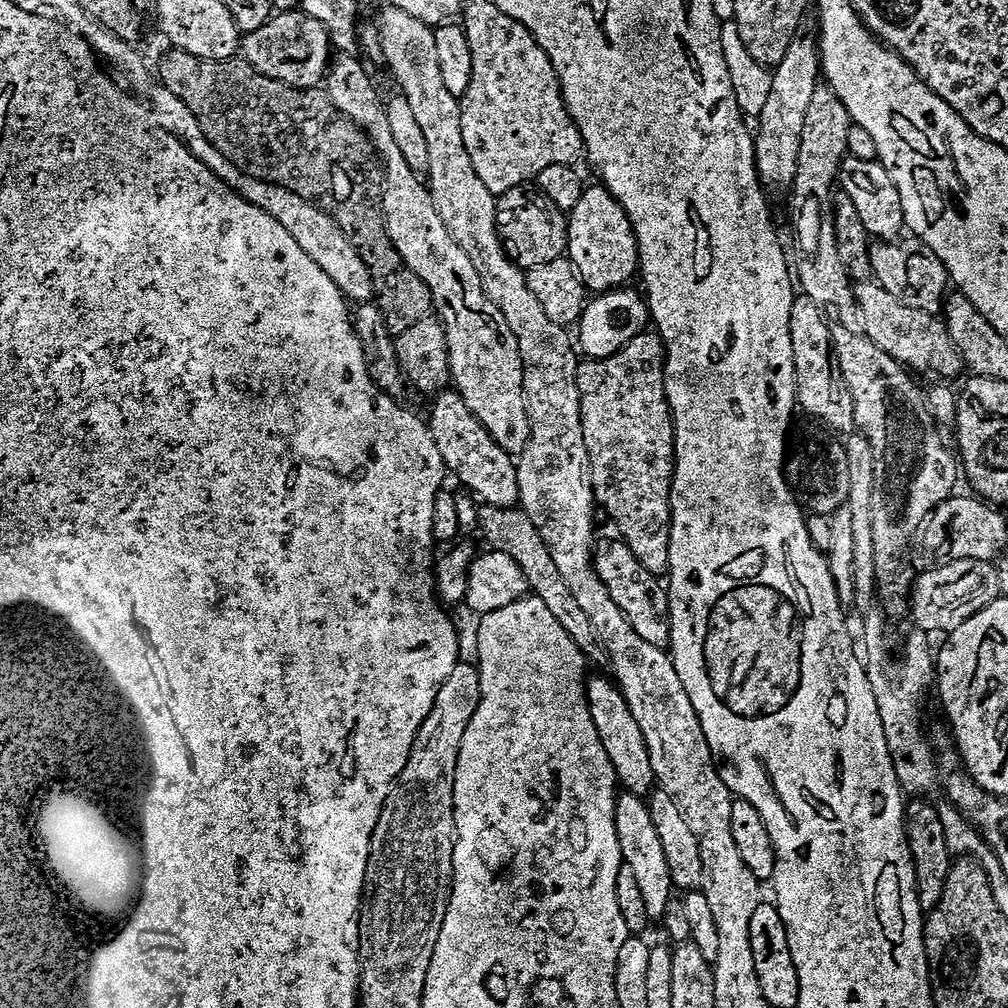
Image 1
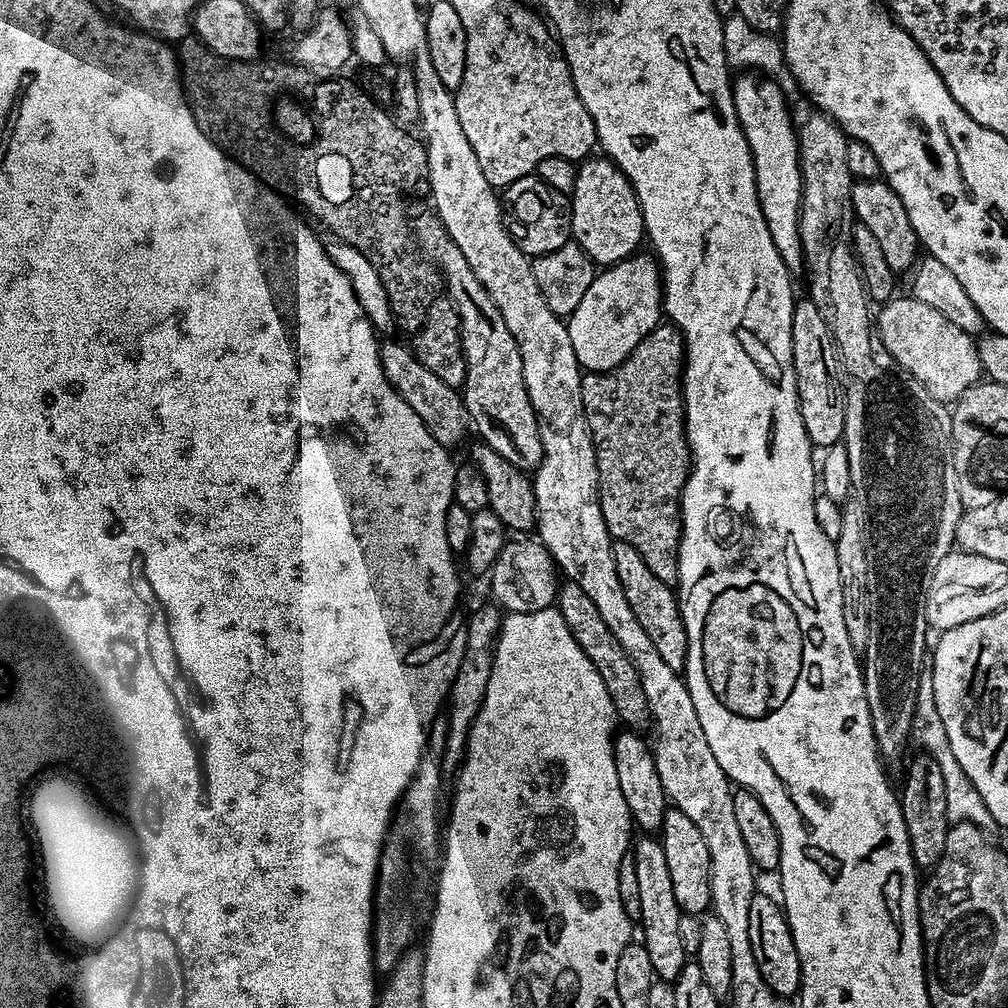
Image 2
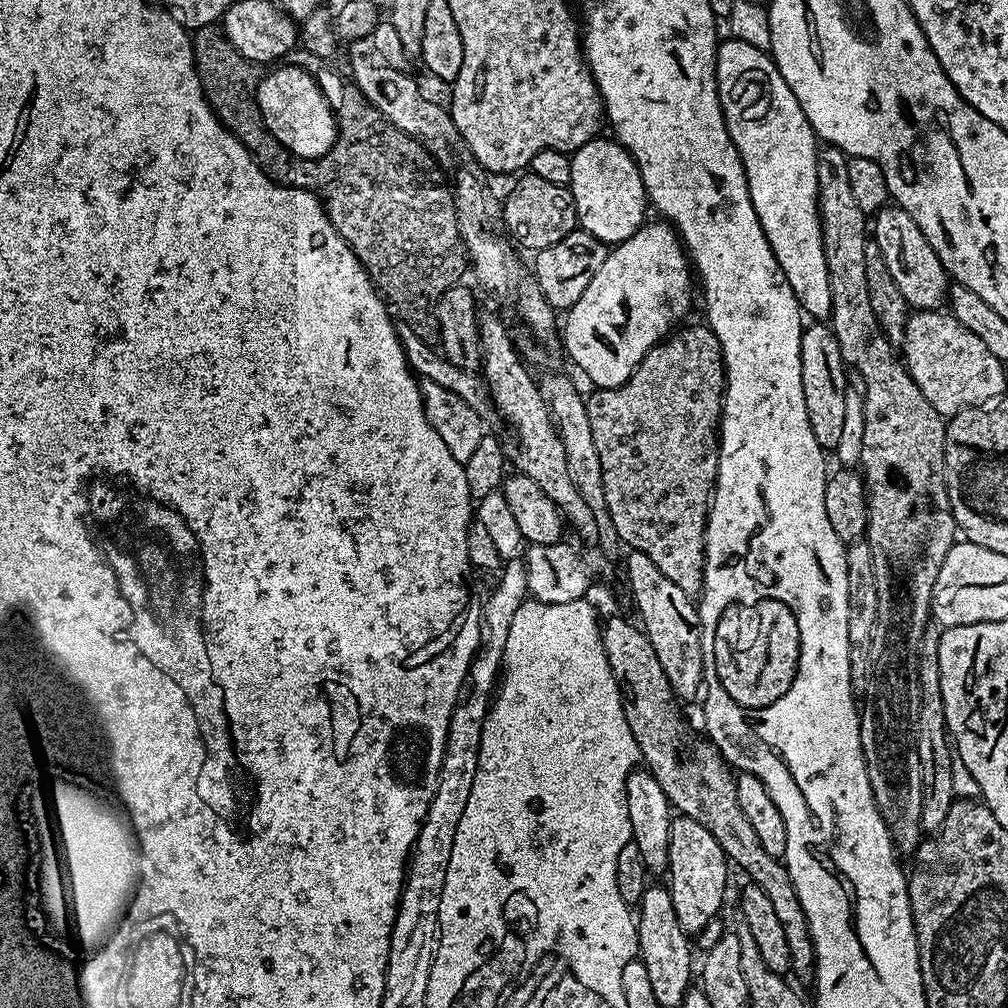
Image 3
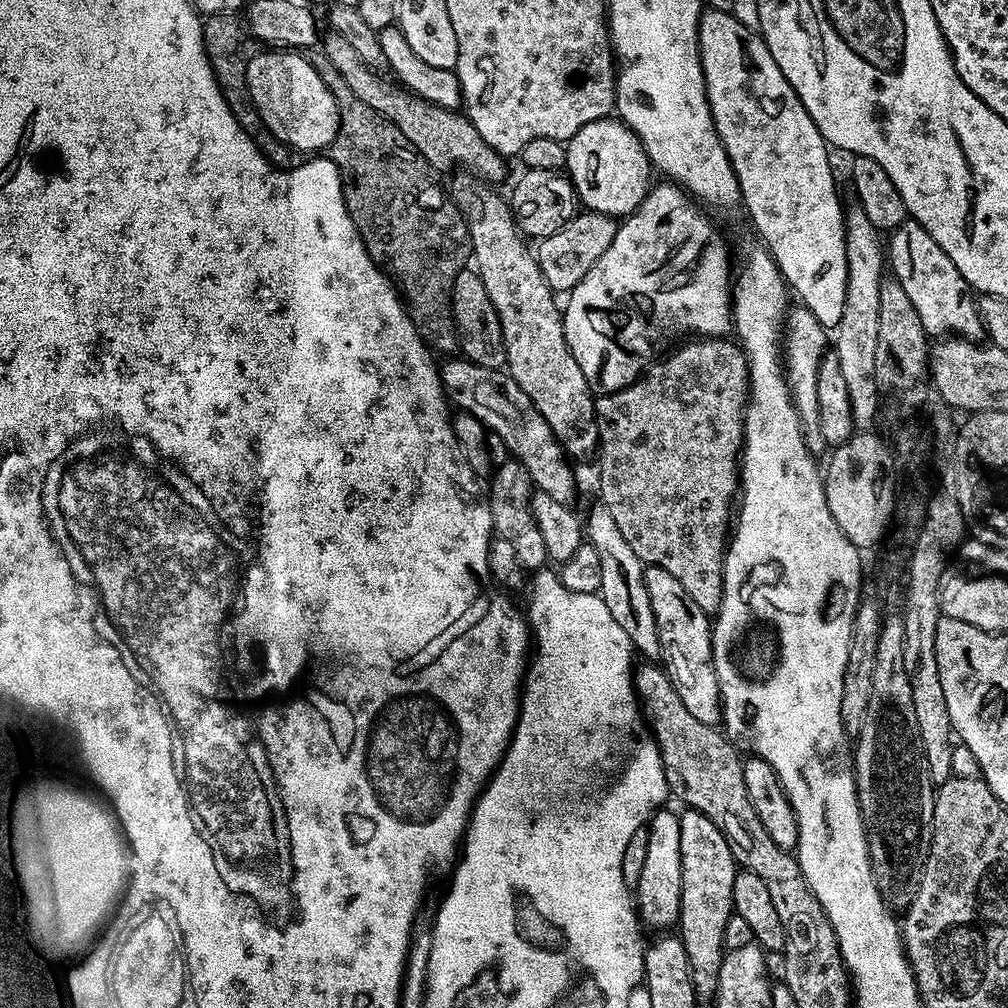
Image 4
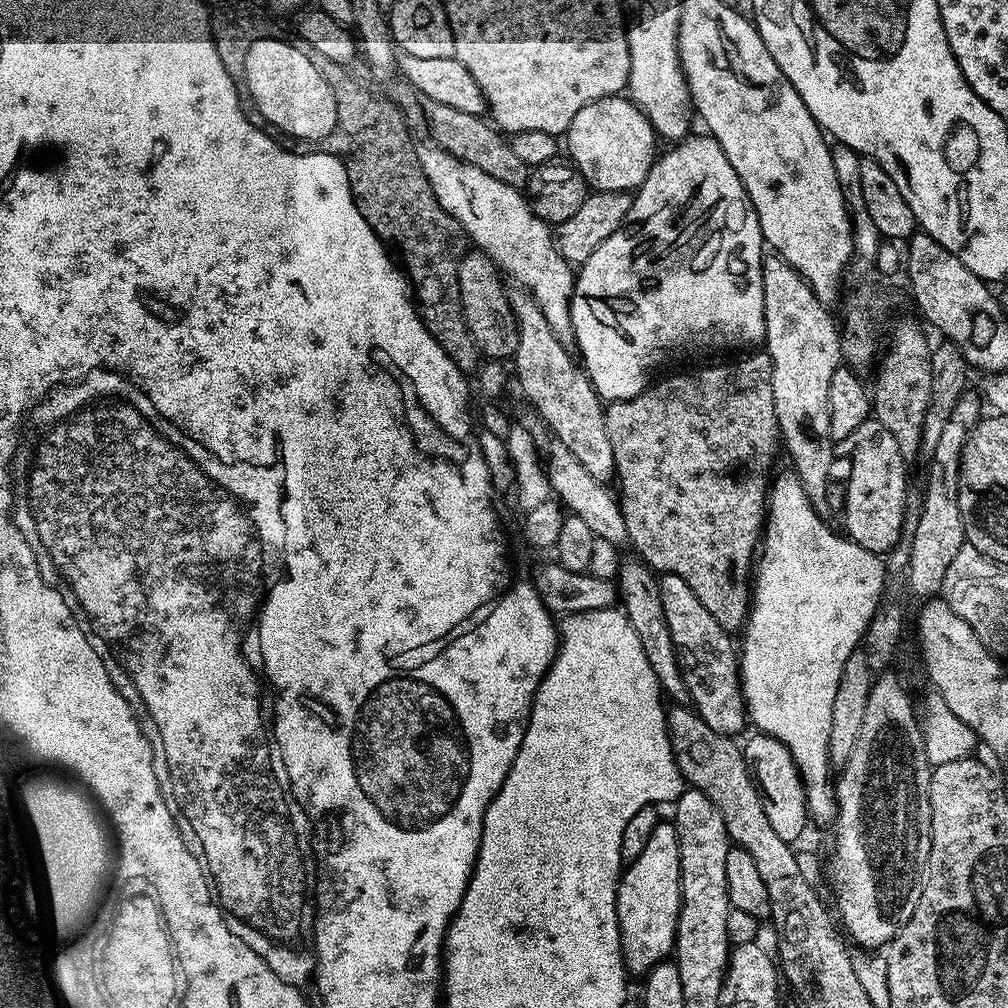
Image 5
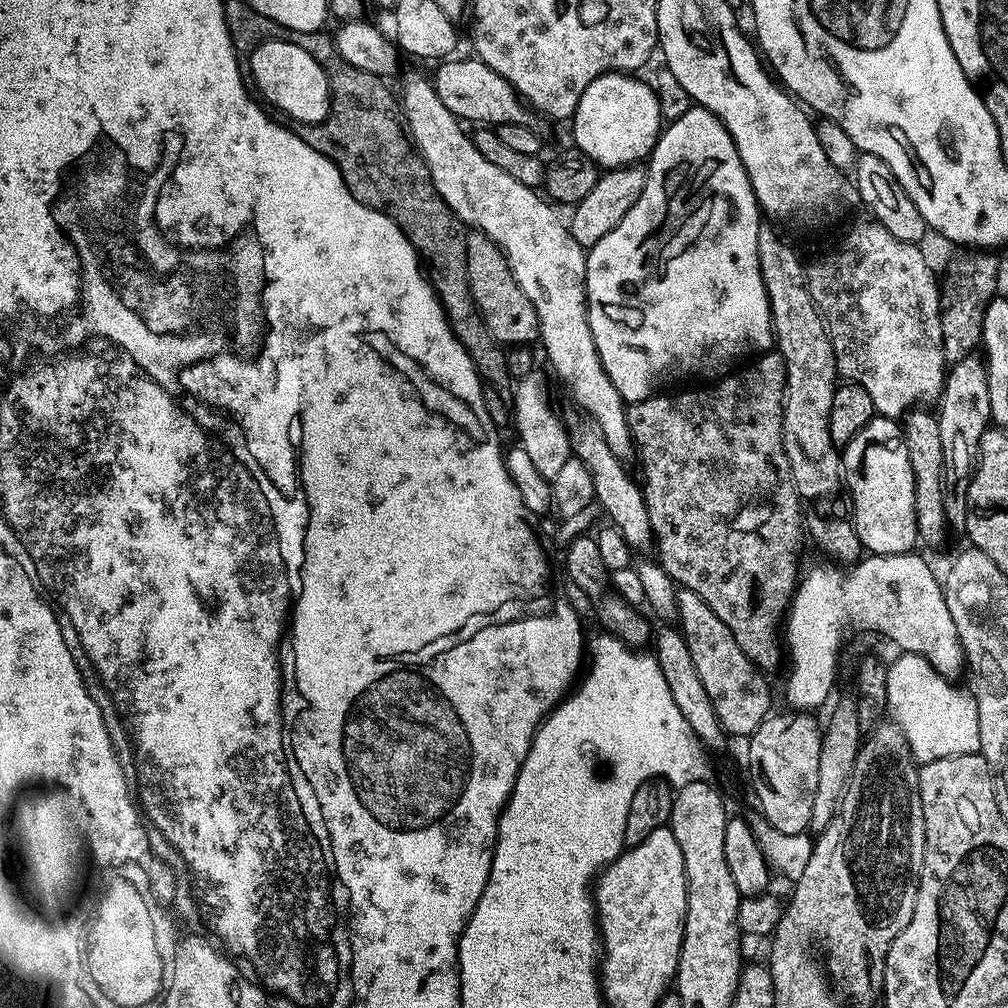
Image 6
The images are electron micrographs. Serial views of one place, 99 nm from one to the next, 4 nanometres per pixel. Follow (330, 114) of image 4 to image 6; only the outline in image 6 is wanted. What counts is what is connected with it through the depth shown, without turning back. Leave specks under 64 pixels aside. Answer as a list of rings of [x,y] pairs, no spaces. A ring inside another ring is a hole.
[[[264,40],[249,53],[250,70],[263,96],[301,125],[318,124],[328,116],[331,103],[328,75],[300,46],[285,40]]]

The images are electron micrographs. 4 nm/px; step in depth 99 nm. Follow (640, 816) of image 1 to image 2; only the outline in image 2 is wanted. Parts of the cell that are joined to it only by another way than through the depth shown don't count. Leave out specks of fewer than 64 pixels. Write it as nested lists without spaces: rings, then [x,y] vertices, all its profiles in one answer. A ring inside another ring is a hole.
[[[644,834],[639,837],[635,843],[631,845],[630,855],[636,861],[634,862],[634,871],[638,877],[638,895],[640,895],[642,910],[640,911],[640,919],[638,921],[638,928],[644,931],[642,943],[646,954],[650,954],[650,966],[653,973],[661,981],[675,982],[678,974],[682,970],[682,966],[686,962],[686,954],[682,950],[682,938],[678,935],[678,922],[681,918],[680,907],[678,906],[678,898],[674,898],[674,885],[670,882],[670,866],[666,866],[666,850],[663,843],[655,835]]]

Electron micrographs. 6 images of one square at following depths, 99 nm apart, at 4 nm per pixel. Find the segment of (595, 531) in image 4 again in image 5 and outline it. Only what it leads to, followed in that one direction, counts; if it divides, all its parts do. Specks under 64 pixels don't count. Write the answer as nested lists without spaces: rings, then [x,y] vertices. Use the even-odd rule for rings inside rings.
[[[625,559],[621,563],[618,577],[618,600],[622,605],[622,611],[627,614],[630,626],[634,626],[634,634],[638,634],[642,650],[646,650],[646,662],[650,662],[650,670],[654,670],[663,695],[669,701],[672,699],[672,702],[687,701],[688,687],[680,667],[680,658],[676,655],[676,647],[670,638],[670,626],[666,626],[666,614],[662,610],[662,594],[657,573],[639,559],[631,559]]]

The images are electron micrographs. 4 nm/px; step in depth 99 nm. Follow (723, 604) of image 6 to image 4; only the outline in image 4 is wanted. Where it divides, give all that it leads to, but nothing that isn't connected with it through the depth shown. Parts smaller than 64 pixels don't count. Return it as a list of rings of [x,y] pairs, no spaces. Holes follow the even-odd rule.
[[[696,338],[691,342],[665,360],[657,359],[627,388],[595,397],[600,435],[600,500],[604,503],[603,511],[614,518],[614,526],[622,530],[622,538],[630,542],[630,550],[638,554],[645,566],[661,568],[678,578],[686,594],[704,612],[715,614],[721,611],[724,598],[730,513],[742,484],[744,418],[750,400],[750,377],[748,357],[735,339]]]

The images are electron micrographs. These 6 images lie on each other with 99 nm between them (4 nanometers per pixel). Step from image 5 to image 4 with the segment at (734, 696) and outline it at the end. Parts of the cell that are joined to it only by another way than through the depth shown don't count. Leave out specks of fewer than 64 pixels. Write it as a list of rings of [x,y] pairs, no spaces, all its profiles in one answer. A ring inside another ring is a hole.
[[[648,566],[645,567],[644,577],[646,590],[650,590],[650,606],[654,606],[654,618],[660,631],[662,660],[678,698],[682,698],[682,706],[686,706],[686,710],[690,710],[698,722],[719,725],[722,676],[716,673],[716,652],[712,649],[709,613],[704,612],[702,606],[698,606],[698,602],[686,594],[682,582],[666,574],[666,570]]]

